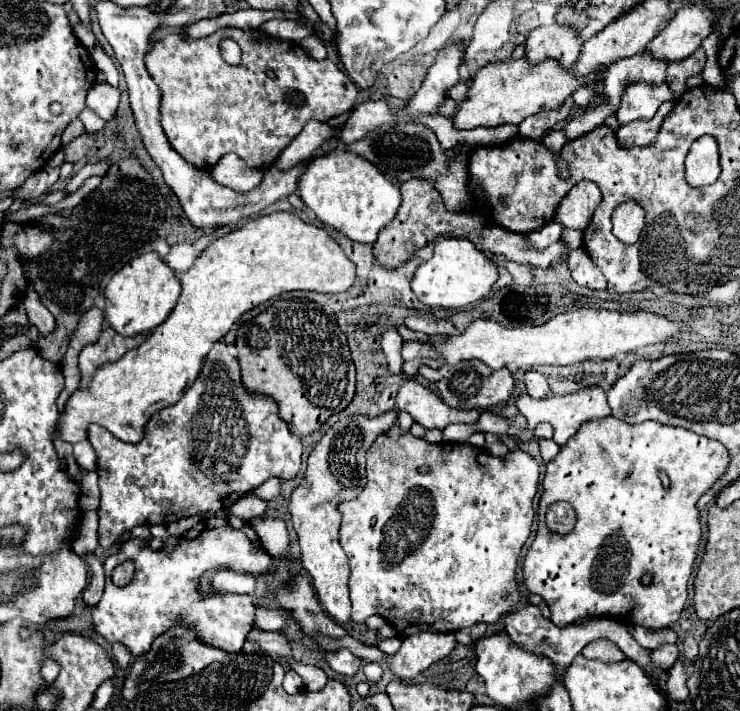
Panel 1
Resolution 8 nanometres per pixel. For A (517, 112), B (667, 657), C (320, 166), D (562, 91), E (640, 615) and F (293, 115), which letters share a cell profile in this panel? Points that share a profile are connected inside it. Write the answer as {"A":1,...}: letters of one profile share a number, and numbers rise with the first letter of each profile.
{"A":1,"B":2,"C":3,"D":1,"E":4,"F":5}

